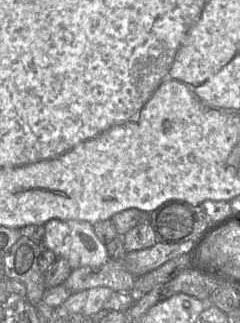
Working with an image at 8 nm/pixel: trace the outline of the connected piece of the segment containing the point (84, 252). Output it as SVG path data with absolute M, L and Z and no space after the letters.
M51 219L44 224L42 247L52 250L58 258L65 259L72 270L85 266L101 266L110 259L106 245L96 236L88 221Z

